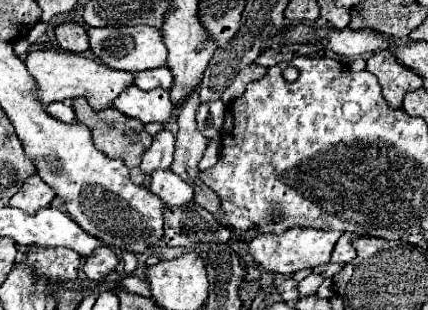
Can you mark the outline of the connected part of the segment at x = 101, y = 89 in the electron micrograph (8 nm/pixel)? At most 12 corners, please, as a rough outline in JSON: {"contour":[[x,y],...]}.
{"contour":[[32,51],[42,103],[86,97],[96,111],[136,81],[74,53]]}

